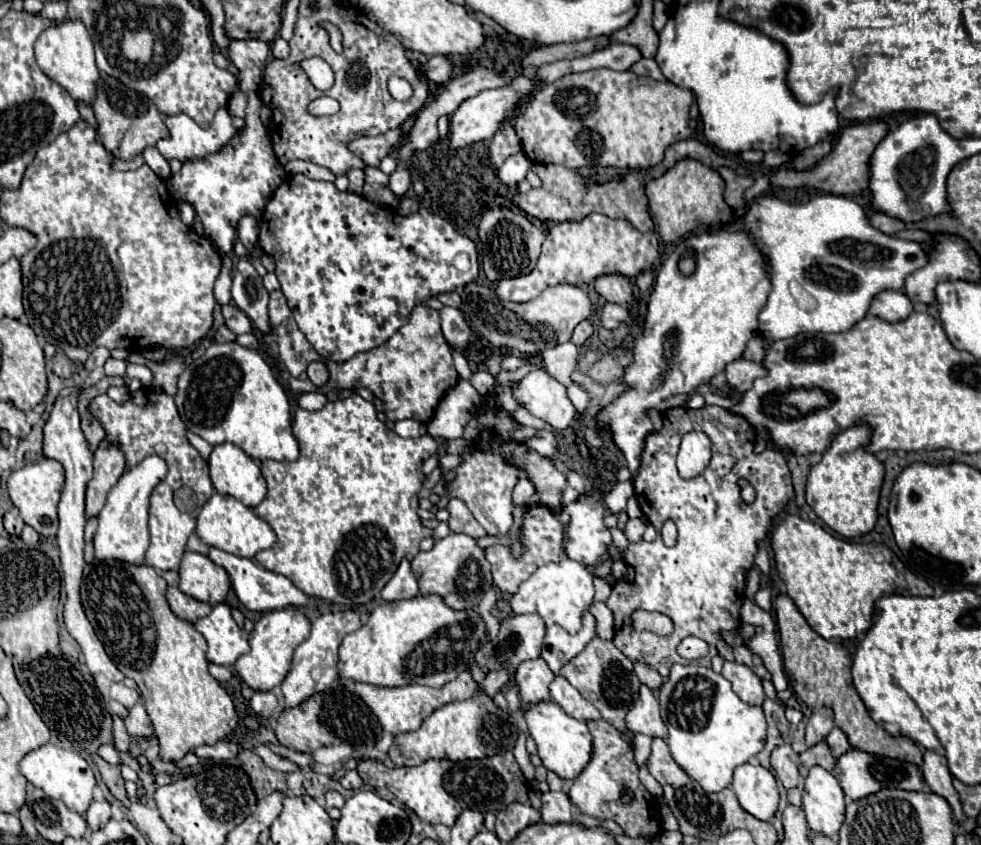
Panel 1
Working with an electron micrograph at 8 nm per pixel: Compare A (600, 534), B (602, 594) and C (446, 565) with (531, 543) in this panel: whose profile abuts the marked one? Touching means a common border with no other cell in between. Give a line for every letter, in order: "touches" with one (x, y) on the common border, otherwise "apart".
A: touches (564, 540)
B: apart
C: touches (489, 567)

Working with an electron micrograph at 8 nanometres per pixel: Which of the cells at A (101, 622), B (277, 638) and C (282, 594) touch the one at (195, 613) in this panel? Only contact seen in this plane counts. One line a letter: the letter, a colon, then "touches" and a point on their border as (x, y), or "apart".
A: touches (172, 611)
B: apart
C: apart

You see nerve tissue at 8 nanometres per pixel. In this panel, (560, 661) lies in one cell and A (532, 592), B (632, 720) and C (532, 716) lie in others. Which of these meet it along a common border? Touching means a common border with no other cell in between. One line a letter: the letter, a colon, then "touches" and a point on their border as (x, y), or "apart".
A: touches (566, 630)
B: apart
C: apart

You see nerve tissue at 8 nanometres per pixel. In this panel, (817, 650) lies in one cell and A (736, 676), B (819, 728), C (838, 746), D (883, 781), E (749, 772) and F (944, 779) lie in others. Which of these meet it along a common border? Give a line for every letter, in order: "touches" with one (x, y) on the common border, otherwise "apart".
A: apart
B: touches (830, 708)
C: touches (844, 734)
D: touches (884, 756)
E: apart
F: touches (922, 758)

